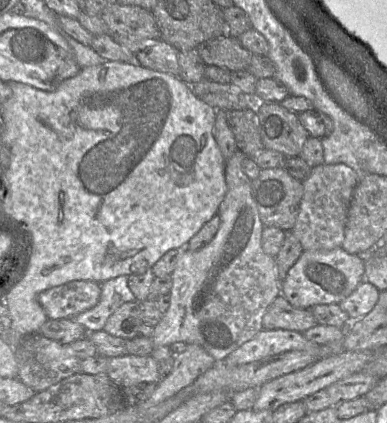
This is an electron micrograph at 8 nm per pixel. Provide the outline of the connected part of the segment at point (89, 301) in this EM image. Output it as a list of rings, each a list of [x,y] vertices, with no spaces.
[[[75,280],[42,291],[37,299],[49,319],[71,319],[94,307],[100,295],[100,283]]]

